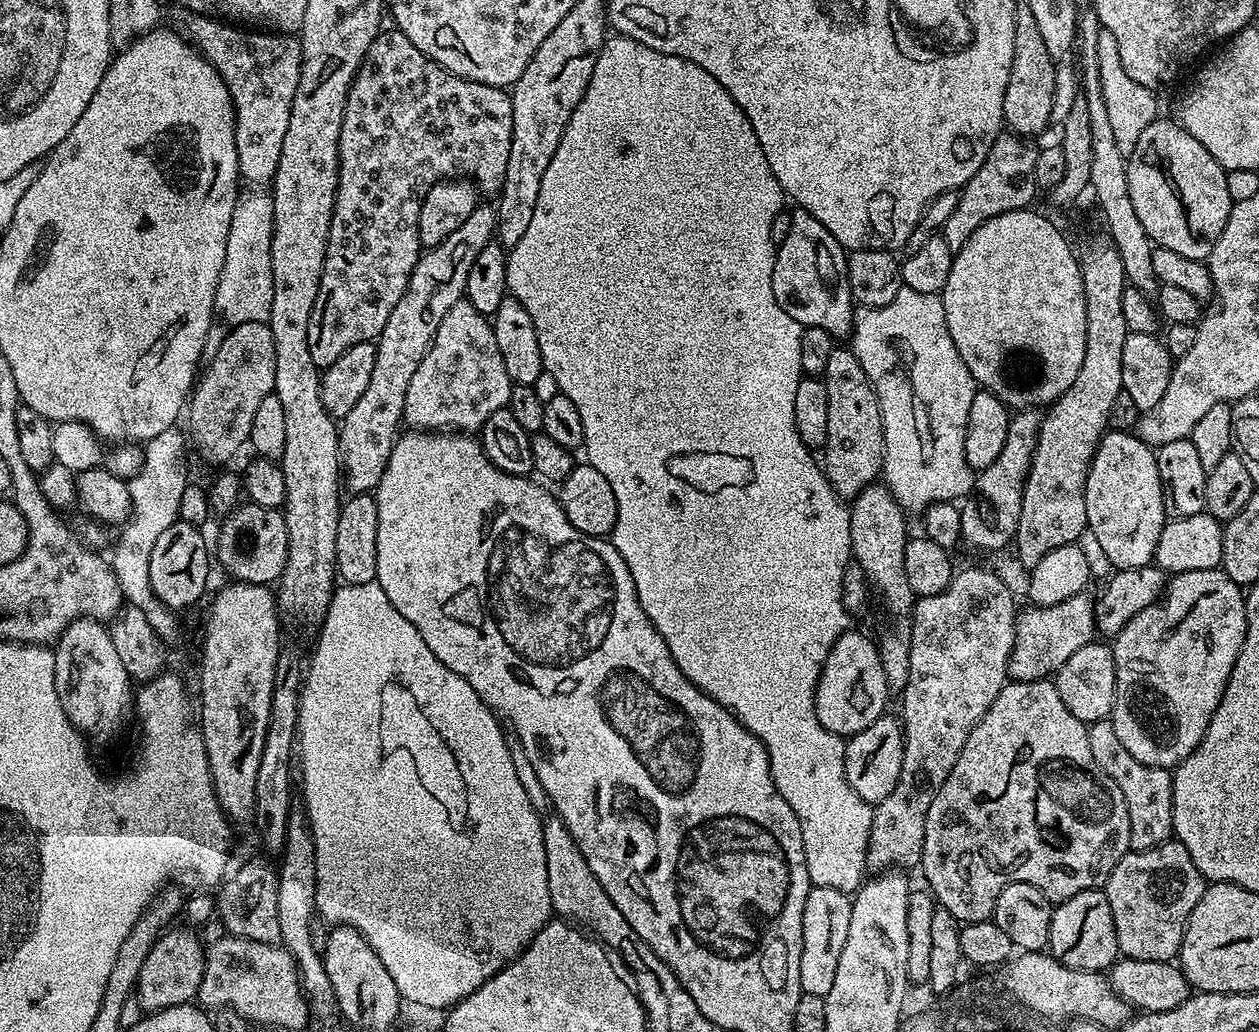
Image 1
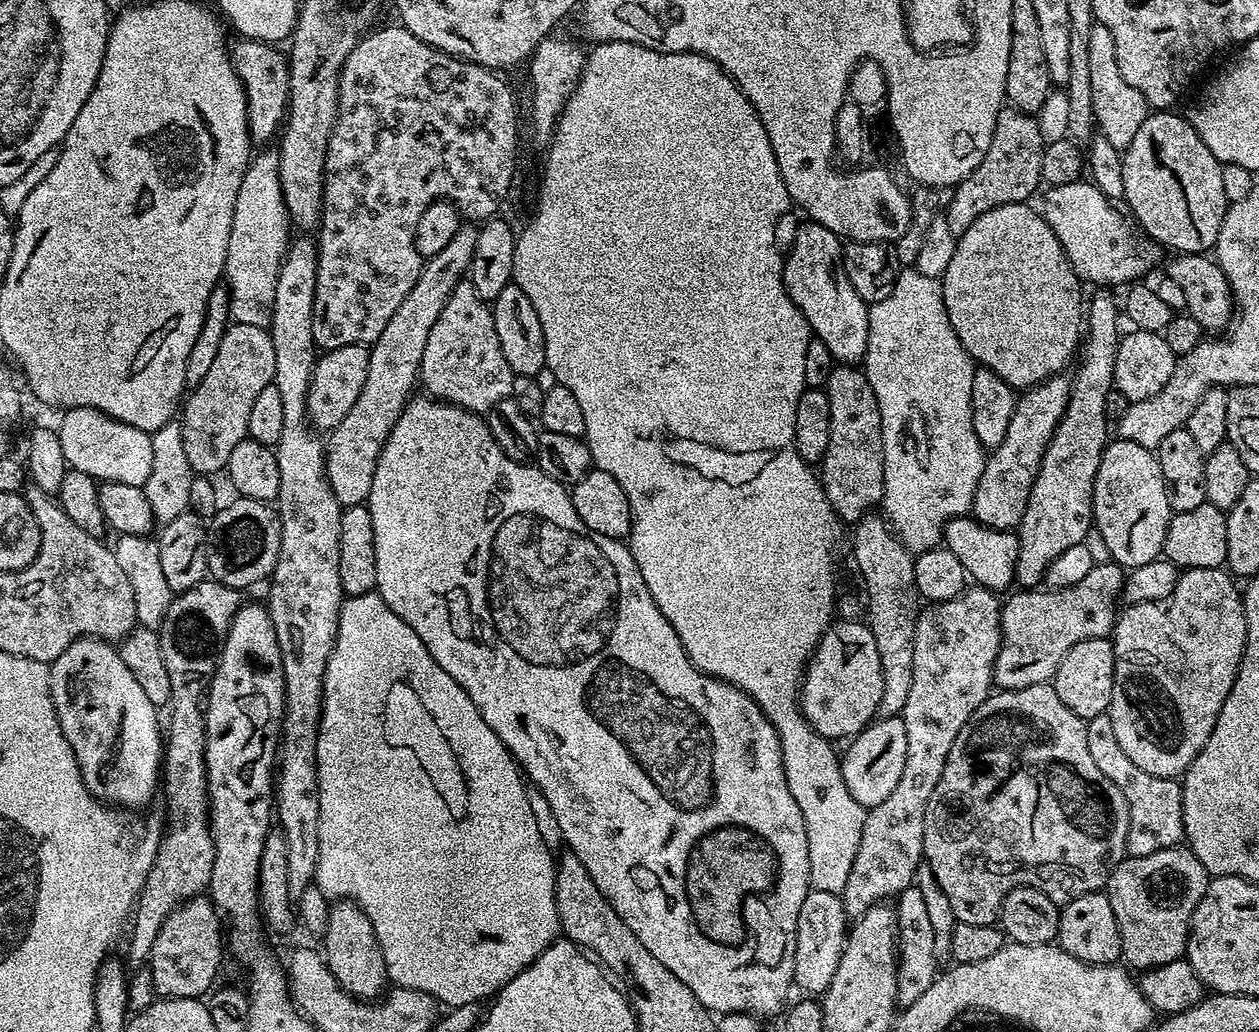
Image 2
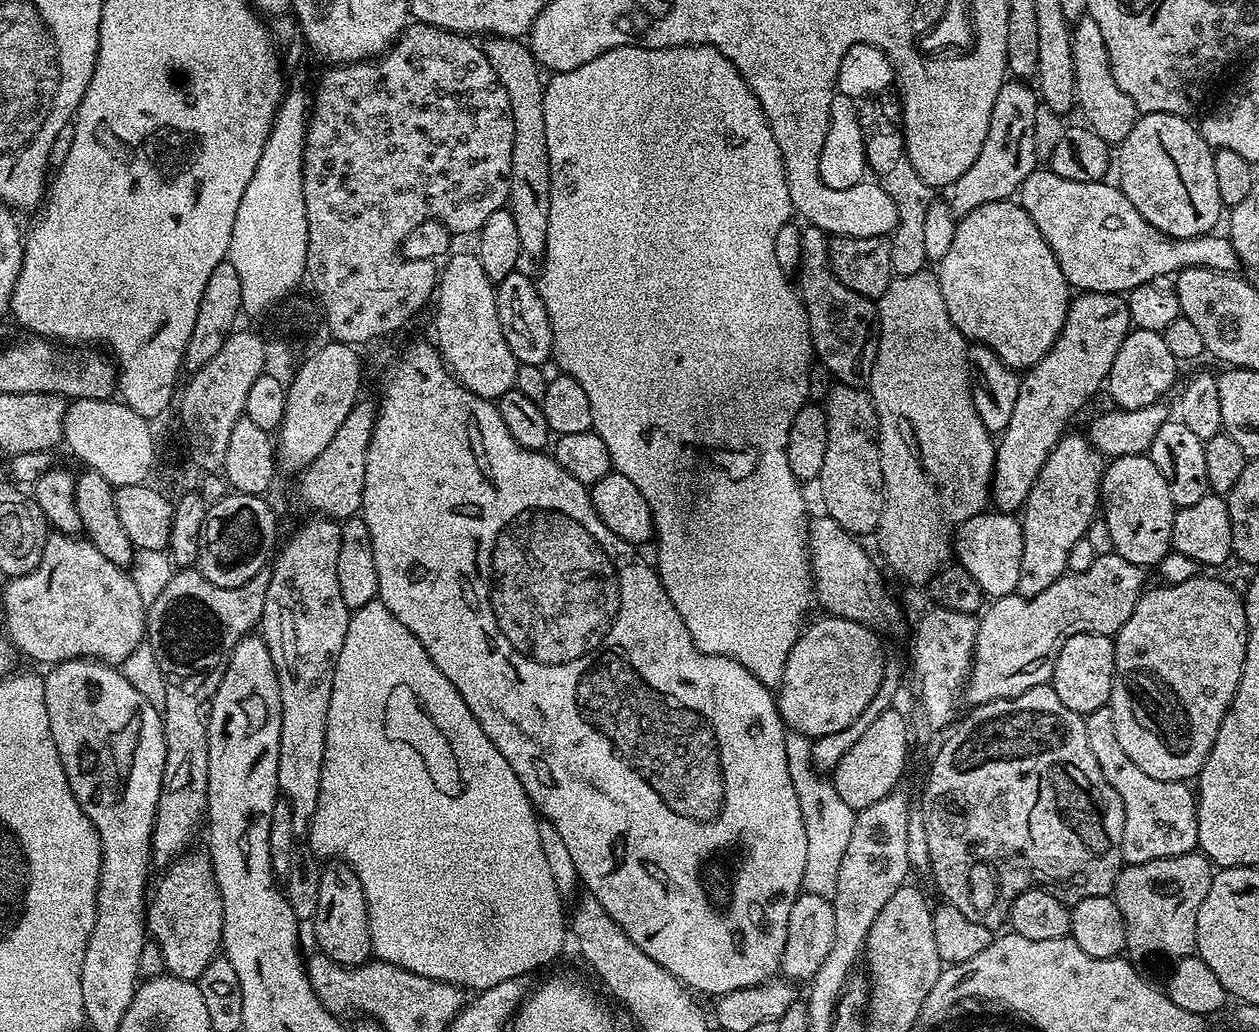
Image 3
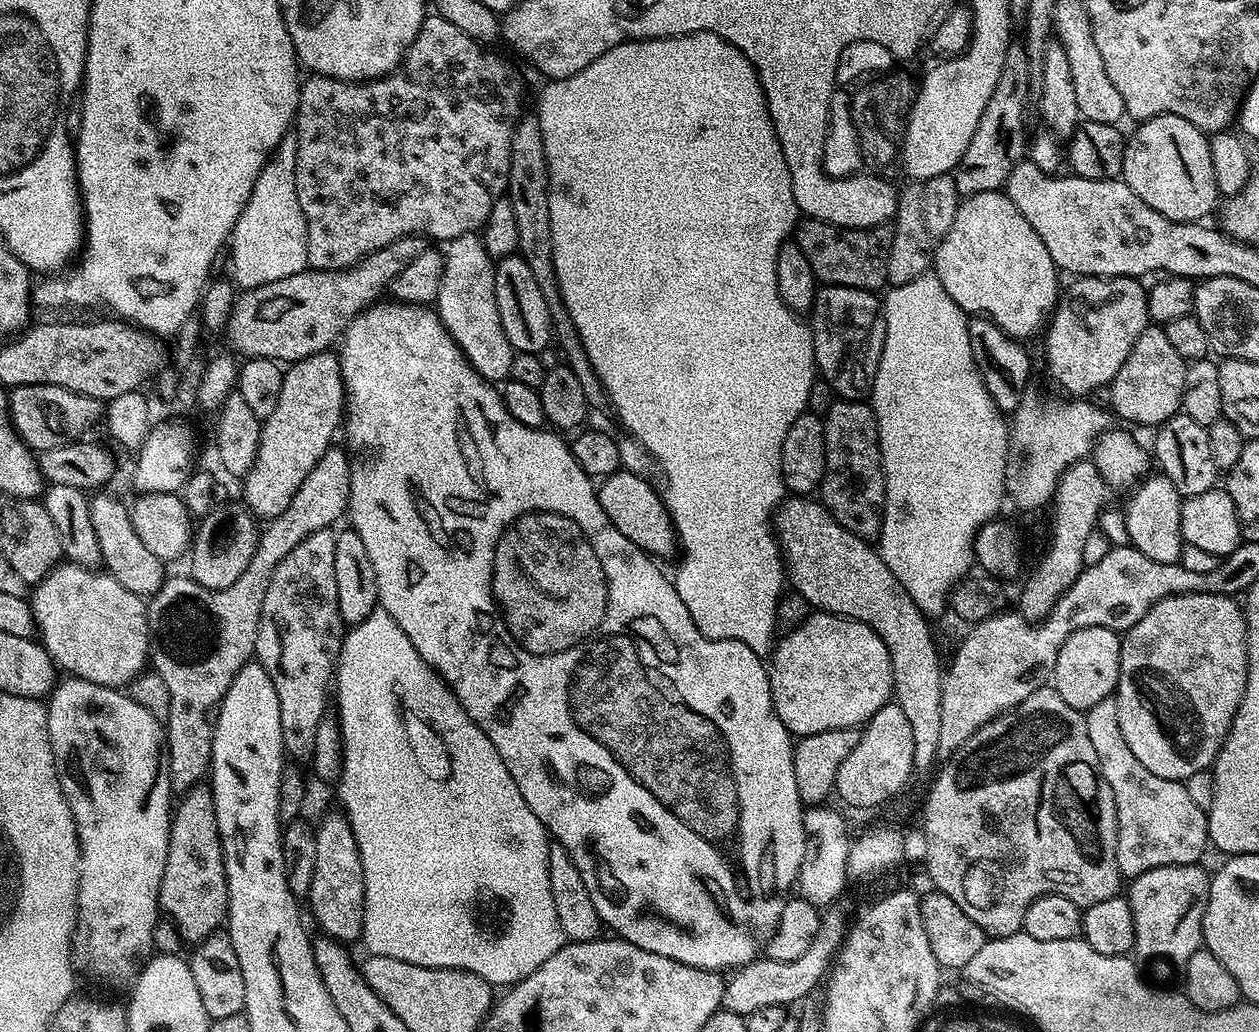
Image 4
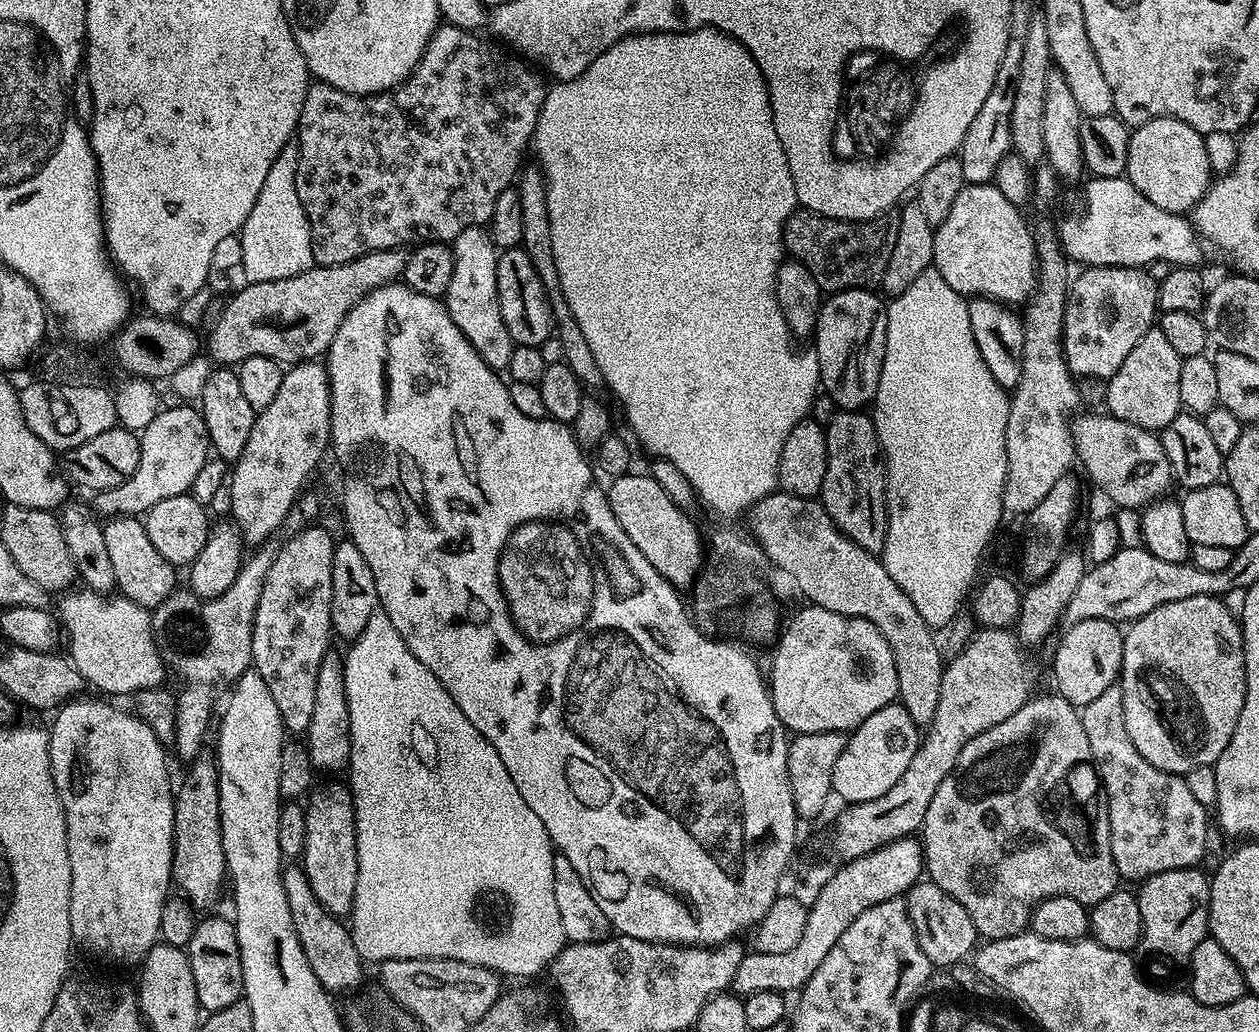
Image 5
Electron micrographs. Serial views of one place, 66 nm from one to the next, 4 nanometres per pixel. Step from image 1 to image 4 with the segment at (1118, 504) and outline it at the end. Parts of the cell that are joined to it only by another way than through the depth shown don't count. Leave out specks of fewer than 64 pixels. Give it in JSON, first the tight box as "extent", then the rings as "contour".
{"extent":[1124,474,1184,564],"contour":[[[1163,474],[1149,475],[1139,481],[1138,487],[1128,500],[1128,517],[1124,524],[1128,527],[1127,543],[1136,548],[1146,558],[1154,558],[1154,562],[1174,564],[1184,553],[1184,535],[1182,534],[1182,497],[1174,490],[1174,482]]]}

